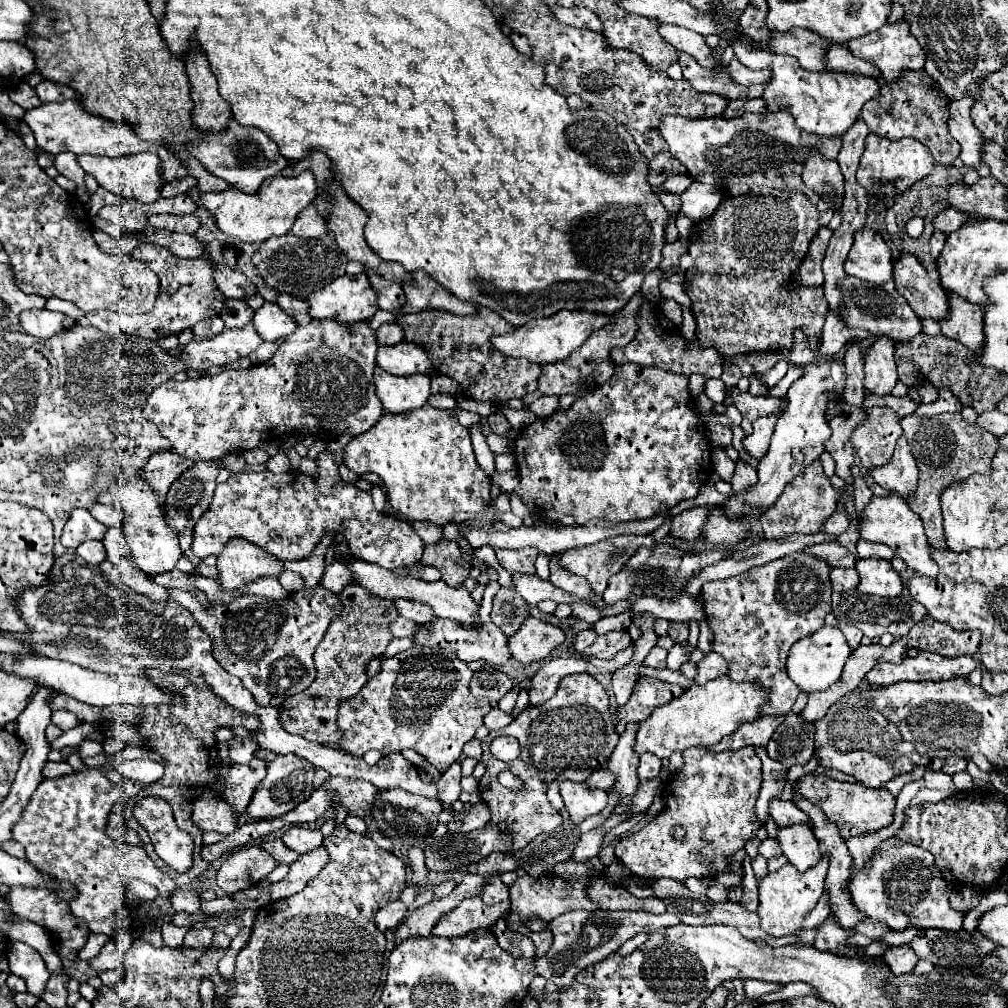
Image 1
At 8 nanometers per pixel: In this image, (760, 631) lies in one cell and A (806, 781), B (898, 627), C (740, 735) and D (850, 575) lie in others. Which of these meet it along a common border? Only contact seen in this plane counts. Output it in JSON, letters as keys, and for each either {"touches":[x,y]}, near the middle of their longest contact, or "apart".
{"A":"apart","B":{"touches":[830,602]},"C":{"touches":[773,714]},"D":{"touches":[830,581]}}

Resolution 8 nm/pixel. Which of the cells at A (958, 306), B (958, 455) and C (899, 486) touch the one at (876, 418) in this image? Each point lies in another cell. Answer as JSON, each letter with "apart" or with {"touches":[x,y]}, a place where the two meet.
{"A":"apart","B":{"touches":[901,426]},"C":{"touches":[891,457]}}

